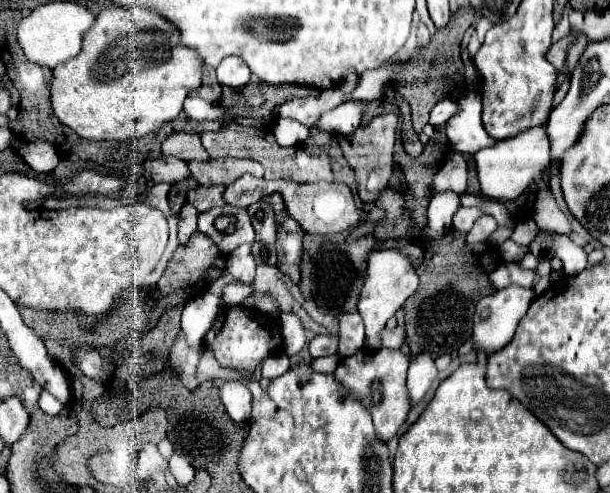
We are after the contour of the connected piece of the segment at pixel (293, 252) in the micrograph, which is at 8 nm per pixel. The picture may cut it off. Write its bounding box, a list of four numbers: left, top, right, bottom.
[269,194,301,284]

